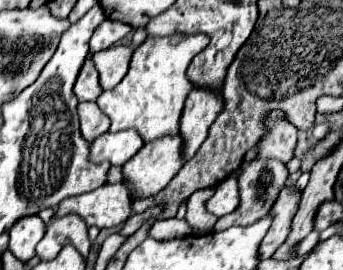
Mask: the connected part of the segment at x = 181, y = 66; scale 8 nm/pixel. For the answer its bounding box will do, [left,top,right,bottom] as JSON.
[96,33,210,141]

